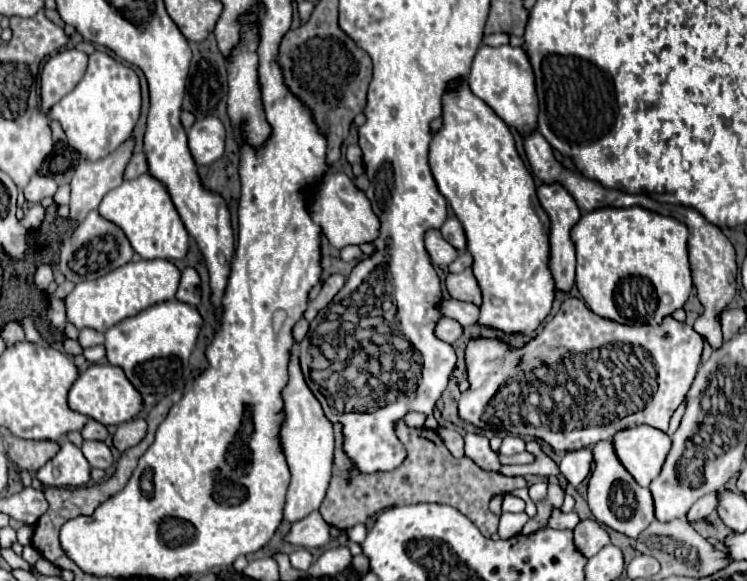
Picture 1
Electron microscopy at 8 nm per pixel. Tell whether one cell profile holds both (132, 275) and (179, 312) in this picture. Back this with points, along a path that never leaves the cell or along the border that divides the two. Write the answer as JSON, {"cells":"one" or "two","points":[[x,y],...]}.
{"cells":"two","points":[[105,333],[112,326],[122,322],[122,320],[135,316],[154,304],[175,299]]}

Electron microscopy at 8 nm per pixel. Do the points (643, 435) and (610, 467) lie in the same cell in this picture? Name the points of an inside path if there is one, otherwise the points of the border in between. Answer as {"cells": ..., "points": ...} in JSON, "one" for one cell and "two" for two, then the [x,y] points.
{"cells":"two","points":[[611,441],[615,455],[618,456],[622,466],[626,468],[640,486],[649,487]]}

